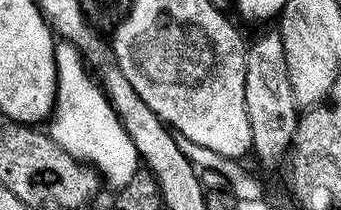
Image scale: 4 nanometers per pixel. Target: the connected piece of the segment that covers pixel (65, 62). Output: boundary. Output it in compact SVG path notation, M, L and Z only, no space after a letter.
M60 41L56 45L56 106L50 116L50 134L66 153L80 162L95 167L101 180L112 189L124 187L141 166L134 141L126 133L110 101L101 91L99 82L90 74L84 59L74 45Z

